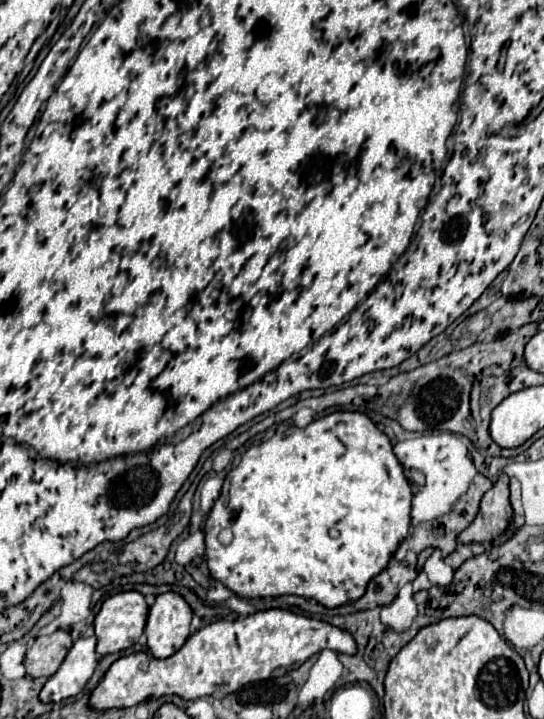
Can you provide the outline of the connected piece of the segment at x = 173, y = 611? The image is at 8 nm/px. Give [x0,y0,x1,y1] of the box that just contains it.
[144,592,192,658]

